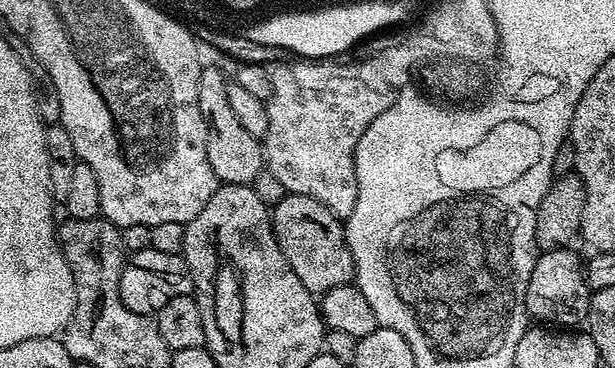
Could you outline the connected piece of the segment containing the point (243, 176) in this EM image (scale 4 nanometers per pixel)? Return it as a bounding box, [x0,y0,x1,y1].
[200,67,264,185]

